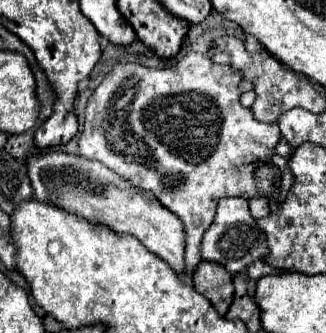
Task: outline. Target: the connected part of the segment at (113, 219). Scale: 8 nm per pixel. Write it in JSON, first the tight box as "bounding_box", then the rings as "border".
{"bounding_box":[26,152,184,274],"border":[[[44,152],[26,158],[28,178],[34,188],[34,196],[42,202],[56,204],[70,210],[86,220],[94,220],[110,226],[114,232],[132,234],[140,240],[152,254],[160,256],[172,266],[176,274],[184,270],[184,228],[176,214],[168,212],[156,198],[140,188],[130,186],[110,168],[100,162],[86,160],[82,156],[72,156],[66,152]]]}

